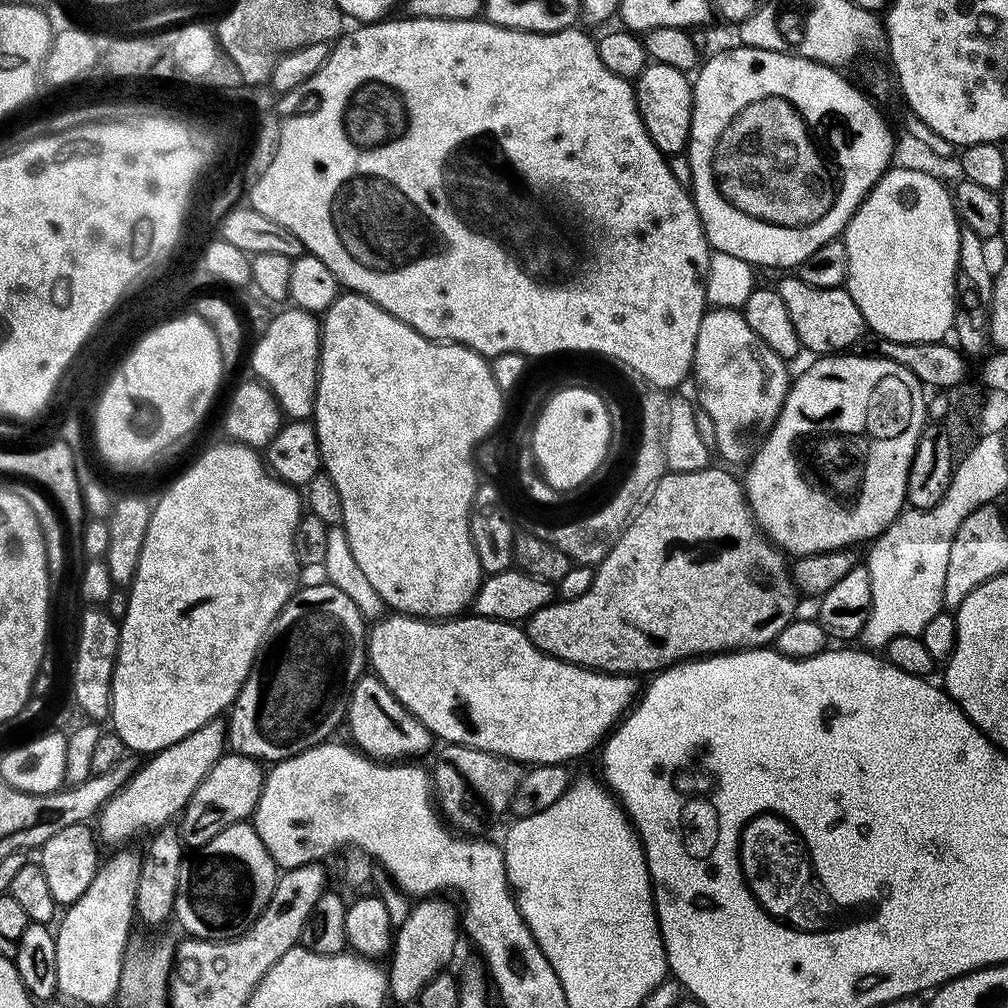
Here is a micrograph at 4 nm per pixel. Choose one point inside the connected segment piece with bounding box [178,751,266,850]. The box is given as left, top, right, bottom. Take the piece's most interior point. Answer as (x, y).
(229, 794)

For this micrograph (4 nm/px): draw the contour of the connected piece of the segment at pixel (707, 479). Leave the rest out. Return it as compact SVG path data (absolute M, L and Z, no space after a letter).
M709 466L697 472L669 472L665 471L663 478L656 483L655 488L648 493L643 504L632 514L624 532L618 542L606 554L602 563L595 565L592 573L592 585L586 594L573 600L560 600L548 604L538 610L526 621L526 631L530 642L538 646L548 656L565 660L567 664L580 664L583 668L593 668L595 672L619 672L621 674L655 674L685 658L699 658L711 656L717 652L734 652L741 648L762 648L771 645L776 635L790 621L797 619L796 596L798 589L792 581L789 561L785 553L777 548L759 528L756 518L748 507L748 497L744 494L743 483L736 480L728 472L720 468Z

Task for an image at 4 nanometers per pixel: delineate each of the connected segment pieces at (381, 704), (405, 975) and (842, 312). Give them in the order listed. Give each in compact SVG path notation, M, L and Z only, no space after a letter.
M365 674L356 681L348 696L346 721L349 724L351 743L364 755L381 762L404 762L409 758L420 758L420 755L434 744L434 737L375 674Z
M424 898L413 903L406 922L395 929L394 943L390 949L392 965L386 968L388 990L393 1001L396 999L400 1004L419 1001L423 988L449 967L447 964L456 952L458 908L455 903L447 904L444 900L447 899Z
M784 274L780 280L780 284L775 285L776 293L782 298L782 302L786 306L786 311L790 313L790 322L794 322L794 330L800 339L801 349L808 348L812 354L840 354L851 344L856 344L863 338L866 333L866 325L862 318L862 310L858 310L854 298L850 298L847 287L838 288L815 288L814 286L806 286L806 282L802 282L794 274Z

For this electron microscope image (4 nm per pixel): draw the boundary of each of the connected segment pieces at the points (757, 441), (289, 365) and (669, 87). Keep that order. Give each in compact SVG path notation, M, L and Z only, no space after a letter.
M713 307L705 311L702 326L698 326L691 379L700 383L696 388L697 394L700 395L698 404L714 421L715 451L720 452L722 459L744 466L756 455L757 448L776 424L778 414L784 405L790 387L788 368L786 361L778 354L774 354L774 350L770 350L770 346L766 346L766 342L762 342L762 338L758 338L754 330L750 330L743 311L735 308Z
M295 306L285 307L268 325L256 345L251 345L251 375L264 384L274 394L281 413L293 420L309 419L316 411L316 383L320 377L320 326L321 321L315 315Z
M649 63L634 81L636 105L650 138L665 154L680 154L688 147L688 135L692 129L692 84L685 73L674 70L674 66Z

